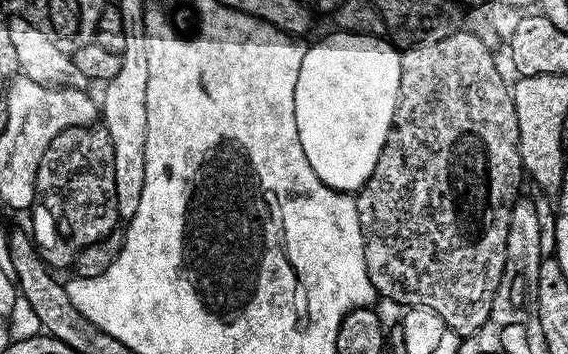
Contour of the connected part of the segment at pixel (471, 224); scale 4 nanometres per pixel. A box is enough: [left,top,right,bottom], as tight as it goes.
[356,29,523,337]

